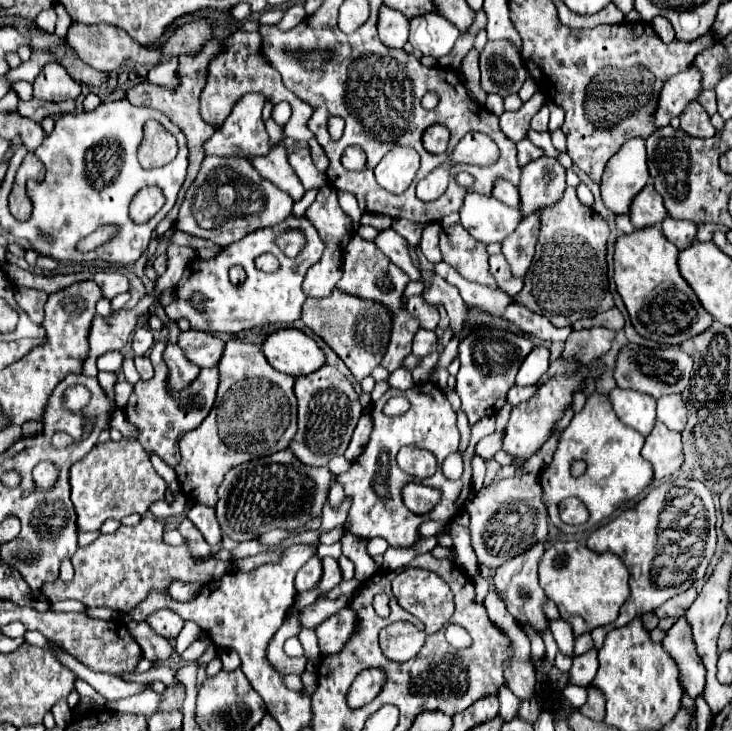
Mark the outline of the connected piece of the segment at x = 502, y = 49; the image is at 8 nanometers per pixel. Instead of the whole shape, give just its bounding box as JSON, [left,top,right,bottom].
[480,39,530,97]

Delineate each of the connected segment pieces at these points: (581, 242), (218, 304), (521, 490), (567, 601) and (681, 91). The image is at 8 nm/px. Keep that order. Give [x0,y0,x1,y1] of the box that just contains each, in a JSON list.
[[510,187,614,327],[166,217,322,333],[466,475,548,569],[540,541,628,635],[652,67,702,127]]

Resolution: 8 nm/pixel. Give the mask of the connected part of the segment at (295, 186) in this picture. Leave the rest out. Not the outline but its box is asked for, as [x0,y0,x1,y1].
[252,145,304,201]

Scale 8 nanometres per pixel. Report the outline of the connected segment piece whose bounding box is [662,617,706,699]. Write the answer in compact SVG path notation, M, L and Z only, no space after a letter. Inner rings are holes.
M680 617L666 631L666 637L662 639L662 647L676 661L680 671L680 685L684 687L686 695L696 699L704 691L706 669L696 653L696 643L694 643L690 623L684 617Z

